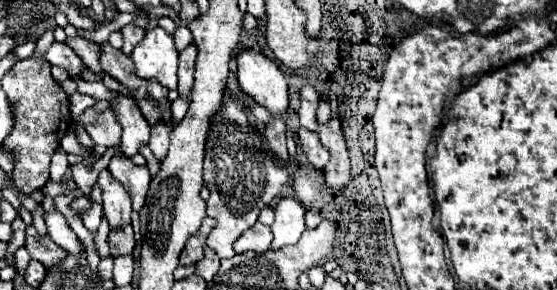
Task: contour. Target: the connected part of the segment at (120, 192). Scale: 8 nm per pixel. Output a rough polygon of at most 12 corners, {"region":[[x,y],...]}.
{"region":[[100,172],[102,208],[110,228],[130,224],[126,188]]}

